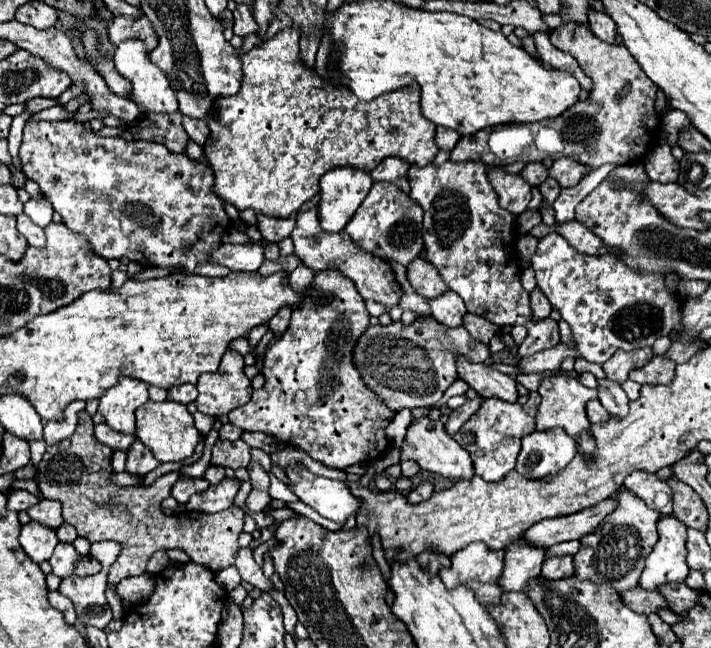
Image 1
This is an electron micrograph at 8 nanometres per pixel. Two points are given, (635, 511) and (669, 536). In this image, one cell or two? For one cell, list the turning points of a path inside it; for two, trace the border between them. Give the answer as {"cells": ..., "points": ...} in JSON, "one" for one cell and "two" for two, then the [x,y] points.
{"cells":"two","points":[[638,587],[642,572],[644,571],[646,558],[659,540],[657,527],[661,515]]}

